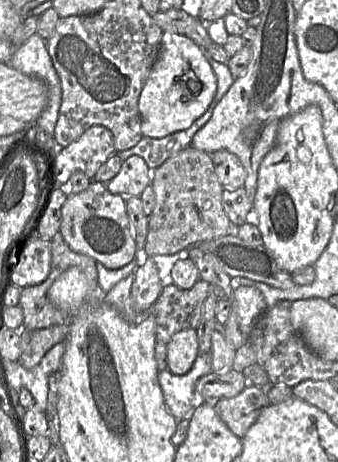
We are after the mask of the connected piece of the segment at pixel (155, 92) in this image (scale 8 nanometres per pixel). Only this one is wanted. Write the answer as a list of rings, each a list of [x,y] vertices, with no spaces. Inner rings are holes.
[[[164,31],[159,55],[139,98],[143,136],[160,139],[188,129],[208,110],[216,91],[217,77],[202,49],[185,35]]]

